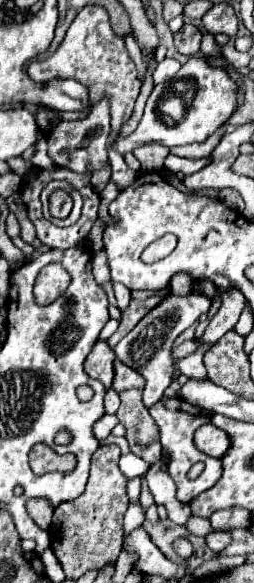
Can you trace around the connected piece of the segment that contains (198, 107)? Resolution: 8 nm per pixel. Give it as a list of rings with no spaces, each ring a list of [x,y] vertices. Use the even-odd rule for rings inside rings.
[[[190,57],[189,60],[181,67],[176,74],[178,78],[193,78],[196,81],[197,91],[191,99],[191,105],[187,107],[183,119],[177,125],[165,125],[161,121],[161,113],[159,113],[159,99],[163,97],[163,93],[168,88],[167,84],[154,85],[153,93],[145,105],[145,115],[139,123],[139,127],[127,135],[127,137],[119,137],[113,143],[113,149],[121,155],[125,155],[127,151],[133,151],[135,147],[147,145],[147,143],[161,143],[167,147],[173,145],[187,145],[187,143],[201,143],[207,137],[211,137],[235,111],[237,107],[237,83],[229,77],[229,73],[221,67],[213,67],[206,61],[206,57]]]

